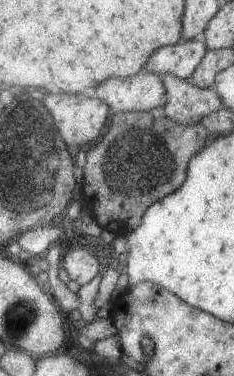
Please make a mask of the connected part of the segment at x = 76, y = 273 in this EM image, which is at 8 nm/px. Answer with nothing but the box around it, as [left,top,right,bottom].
[62,247,99,287]

